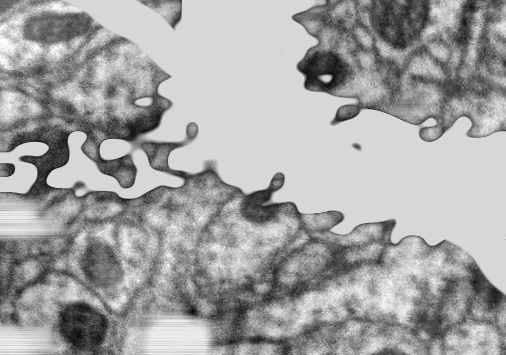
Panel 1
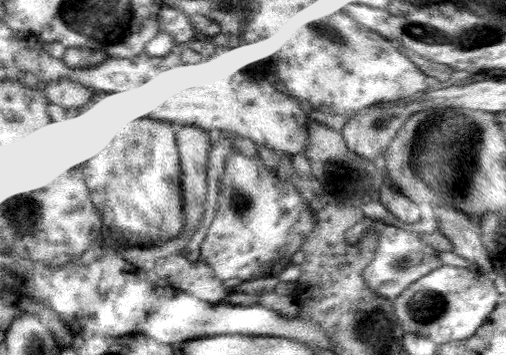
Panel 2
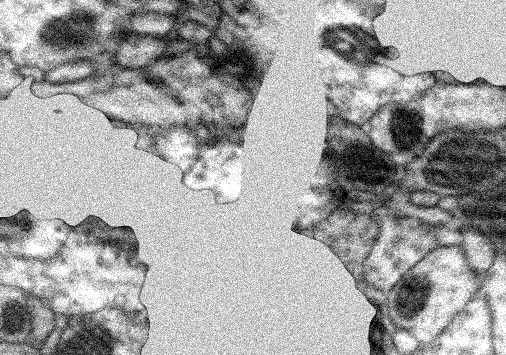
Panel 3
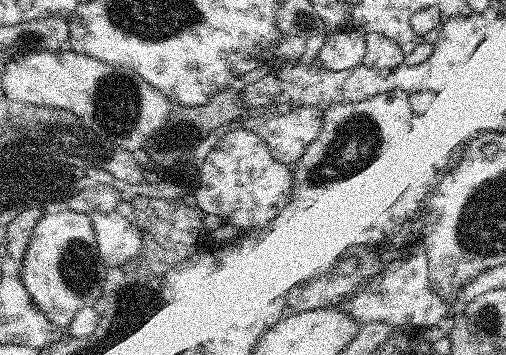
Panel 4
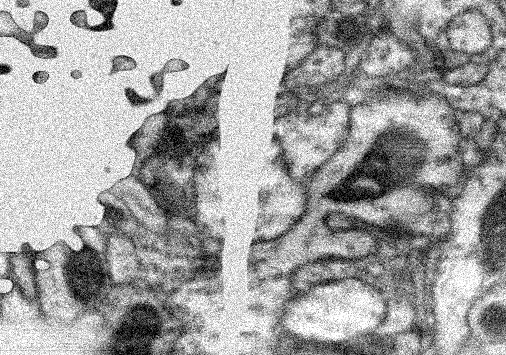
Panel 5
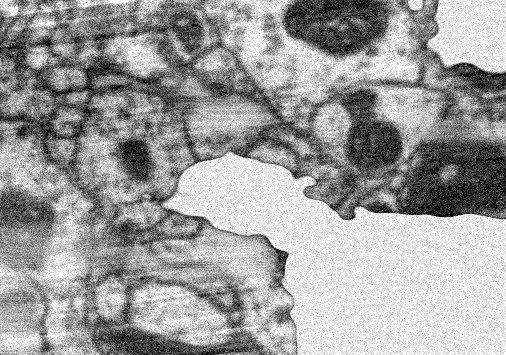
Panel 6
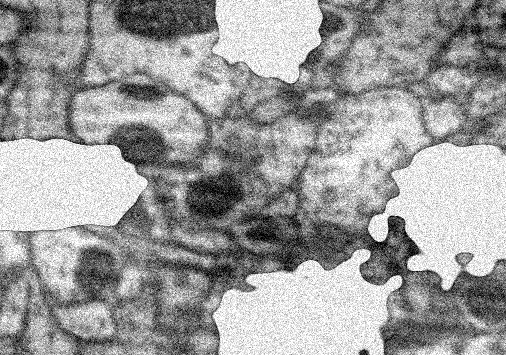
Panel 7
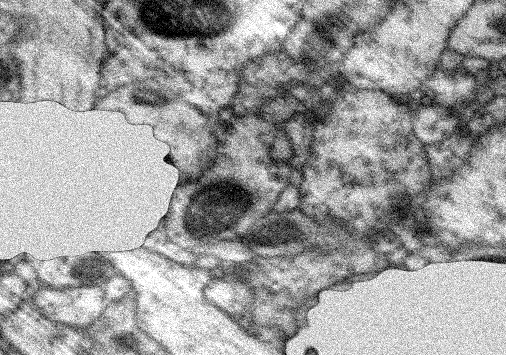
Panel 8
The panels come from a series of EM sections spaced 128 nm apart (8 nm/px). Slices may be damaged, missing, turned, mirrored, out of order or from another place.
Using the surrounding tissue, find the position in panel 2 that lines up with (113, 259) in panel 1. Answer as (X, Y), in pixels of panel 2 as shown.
(390, 256)

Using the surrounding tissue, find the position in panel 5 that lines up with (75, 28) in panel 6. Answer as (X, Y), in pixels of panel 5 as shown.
(460, 21)

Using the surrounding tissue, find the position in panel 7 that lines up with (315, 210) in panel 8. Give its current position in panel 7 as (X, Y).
(312, 212)

